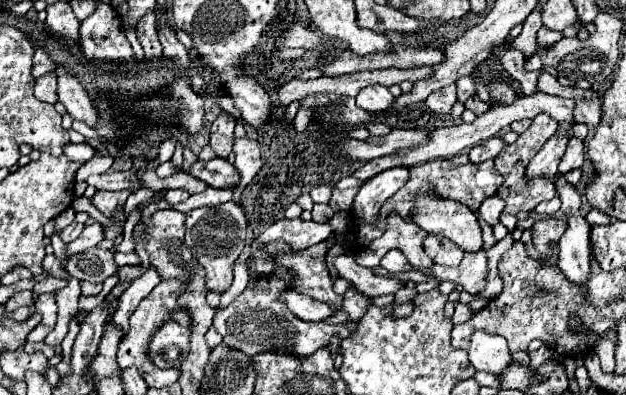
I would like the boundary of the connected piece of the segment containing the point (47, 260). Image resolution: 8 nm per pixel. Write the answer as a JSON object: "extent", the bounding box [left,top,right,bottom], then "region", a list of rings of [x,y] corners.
{"extent":[41,254,69,280],"region":[[[51,254],[51,256],[45,256],[45,258],[43,258],[43,262],[41,262],[41,266],[43,266],[43,272],[47,272],[49,276],[69,280],[69,274],[67,274],[65,266],[63,266],[63,264],[53,256],[53,254]]]}

